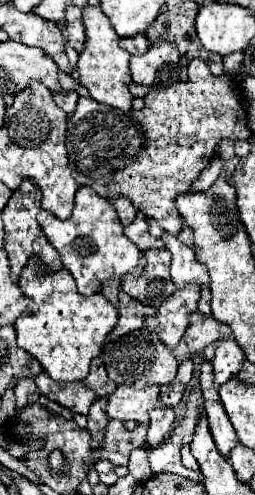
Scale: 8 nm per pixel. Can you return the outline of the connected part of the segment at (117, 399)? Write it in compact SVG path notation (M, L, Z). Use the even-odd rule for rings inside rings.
M118 386L114 394L108 396L108 416L120 422L134 420L138 424L148 424L148 414L158 406L160 386L146 386L142 390L132 390L128 386Z

